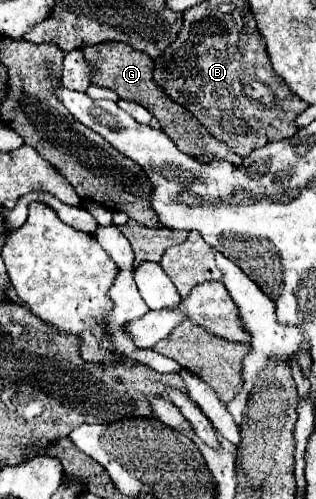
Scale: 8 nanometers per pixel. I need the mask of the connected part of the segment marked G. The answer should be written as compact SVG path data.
M108 41L108 43L100 43L100 45L84 45L82 47L84 59L88 65L92 65L92 69L96 73L92 73L92 85L100 85L106 89L112 89L118 93L120 99L126 101L136 101L142 107L146 107L162 125L162 131L176 143L176 147L190 155L196 157L204 163L210 163L214 159L220 161L228 161L234 167L242 165L242 157L236 155L228 145L216 141L198 121L196 117L192 117L192 113L188 113L184 107L168 101L168 97L164 97L164 93L160 93L160 89L156 89L156 83L152 81L152 59L146 53L134 51L132 47L118 43L118 41Z

